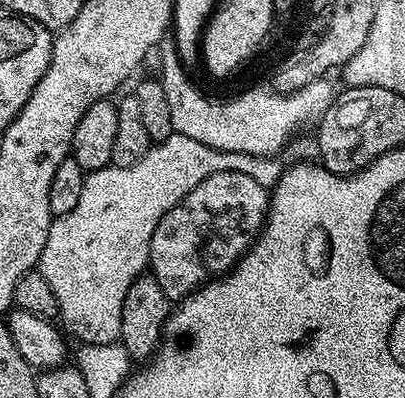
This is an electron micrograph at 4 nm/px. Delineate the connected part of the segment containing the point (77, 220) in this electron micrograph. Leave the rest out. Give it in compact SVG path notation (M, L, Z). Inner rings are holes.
M172 133L163 142L152 145L147 151L147 155L143 157L137 164L132 166L106 166L100 170L92 170L85 177L85 188L81 188L81 196L77 199L77 205L69 212L65 212L65 216L60 218L52 217L51 227L49 227L49 236L45 240L45 248L39 257L39 265L37 272L41 276L45 276L45 280L49 280L49 288L53 288L53 296L57 296L57 304L59 305L58 317L63 318L62 325L65 327L66 333L72 339L80 338L78 341L89 345L105 345L110 342L119 342L119 333L121 332L121 304L125 304L125 292L129 292L129 284L133 284L135 278L140 277L148 269L151 260L151 241L153 240L153 232L157 228L157 224L165 212L177 205L185 196L189 196L189 192L193 192L193 188L197 188L197 184L201 184L201 180L205 180L205 176L213 176L213 172L245 172L245 176L253 176L253 180L257 180L261 185L268 188L274 187L278 182L280 174L283 173L284 163L279 163L278 157L259 157L257 155L242 154L235 151L221 151L217 148L209 147L192 137L183 136L181 134Z

